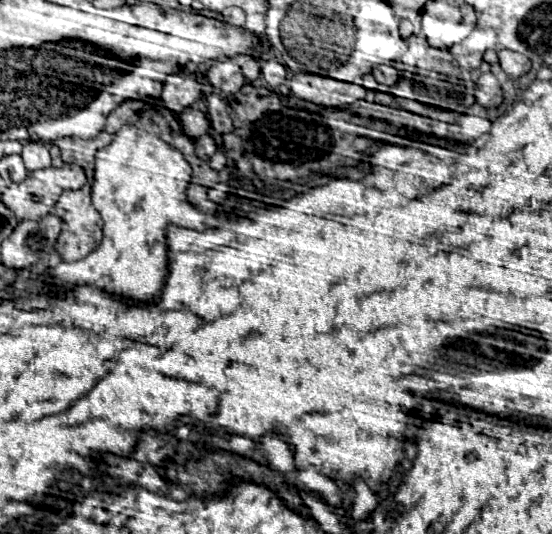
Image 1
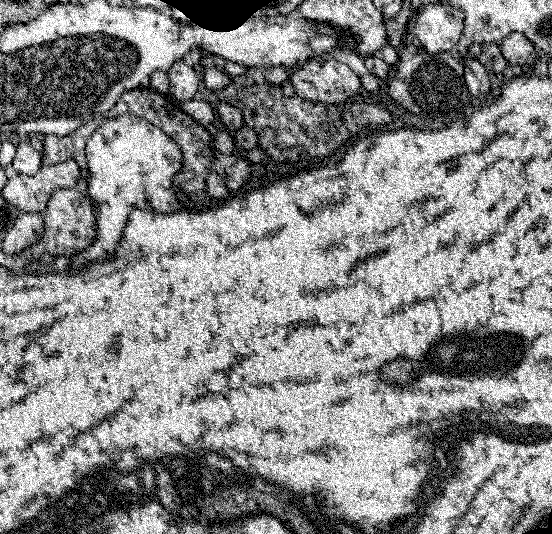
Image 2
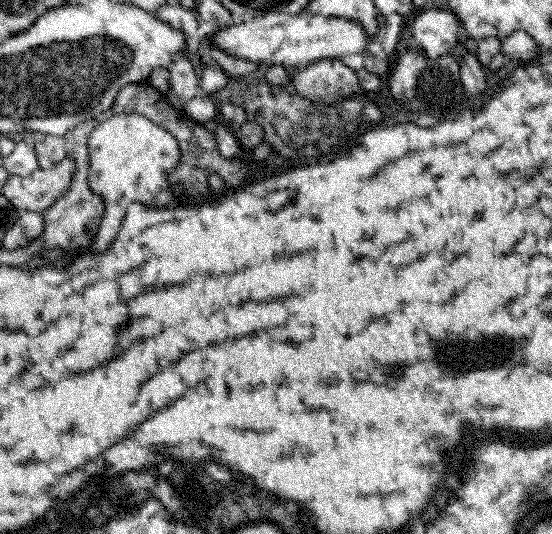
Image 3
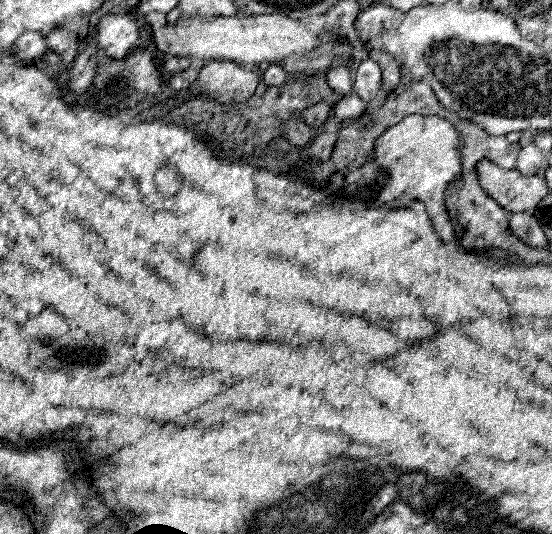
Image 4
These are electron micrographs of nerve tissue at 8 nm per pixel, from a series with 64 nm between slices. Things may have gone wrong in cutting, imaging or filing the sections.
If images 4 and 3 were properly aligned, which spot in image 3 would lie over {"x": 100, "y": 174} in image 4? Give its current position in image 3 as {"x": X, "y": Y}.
{"x": 451, "y": 174}

